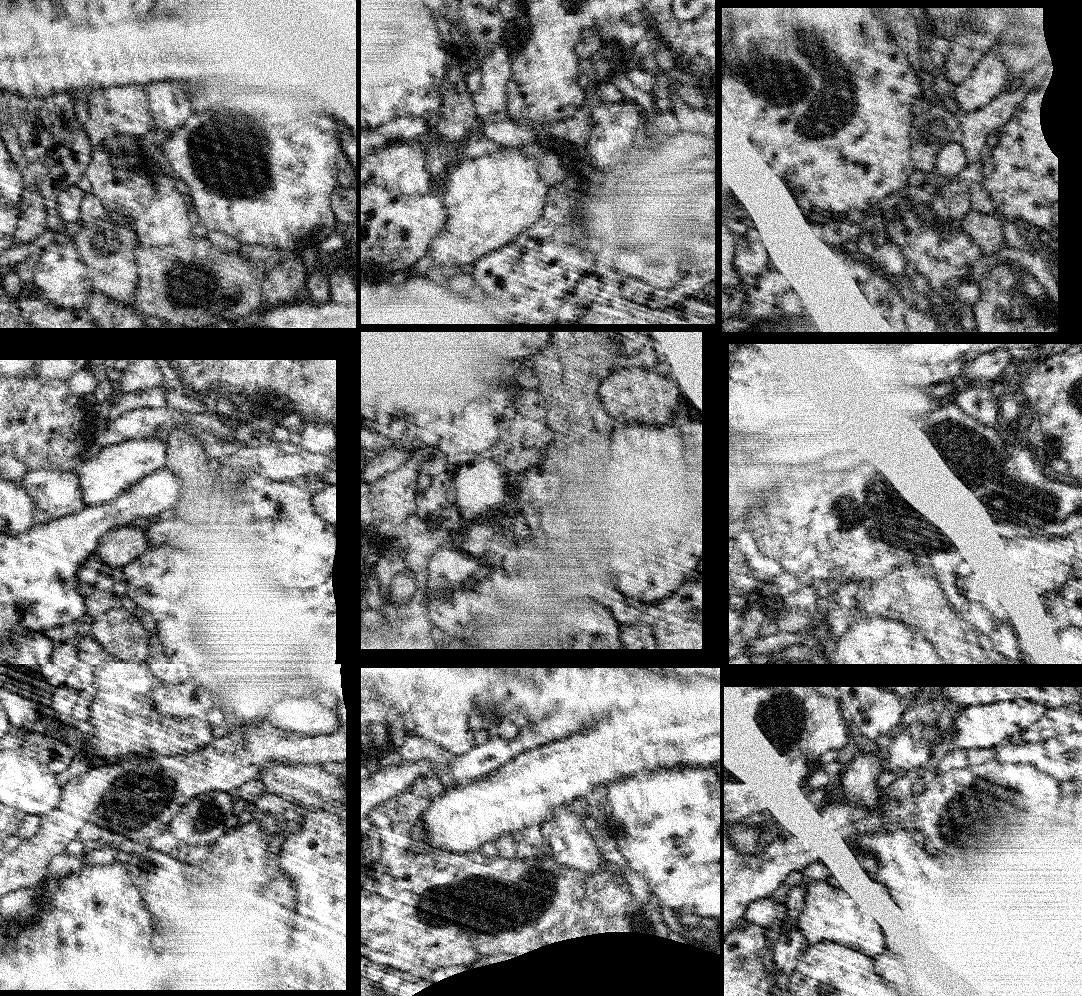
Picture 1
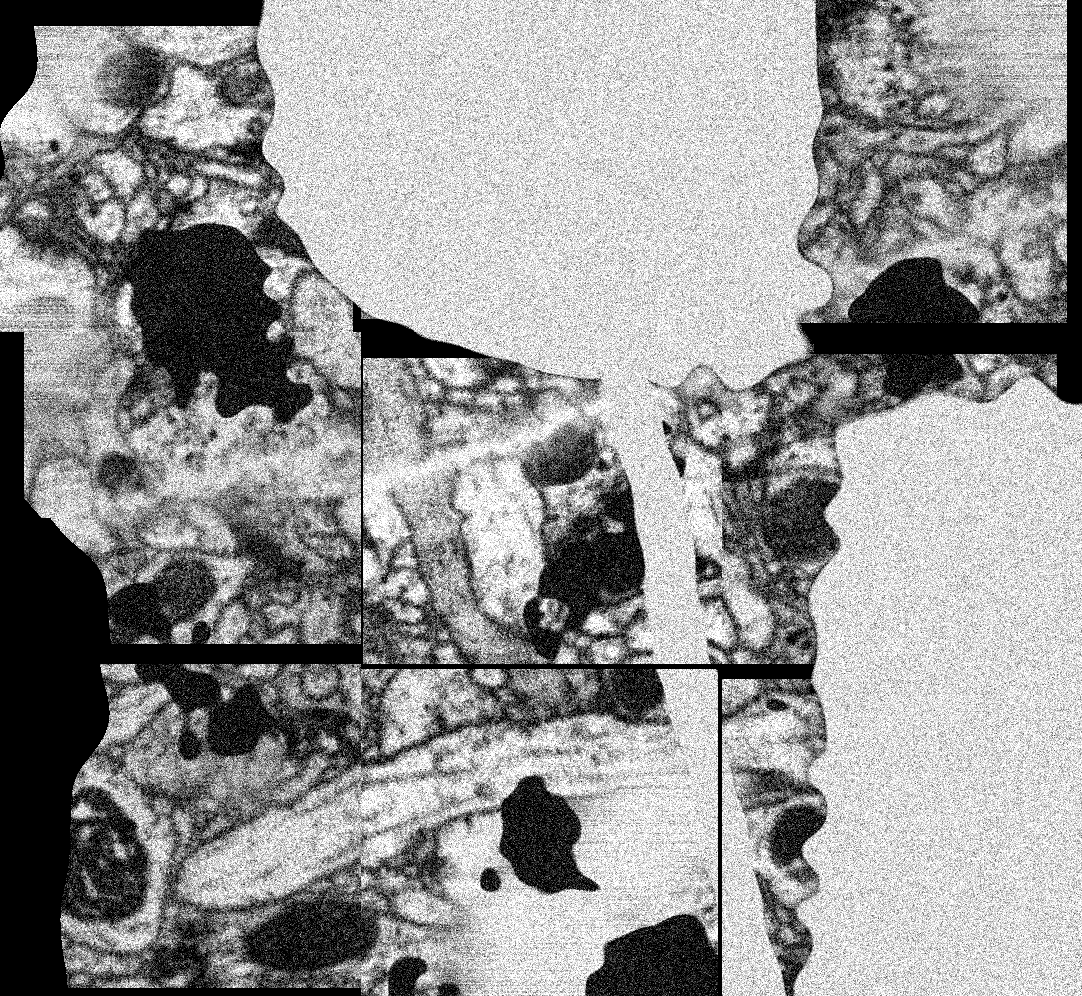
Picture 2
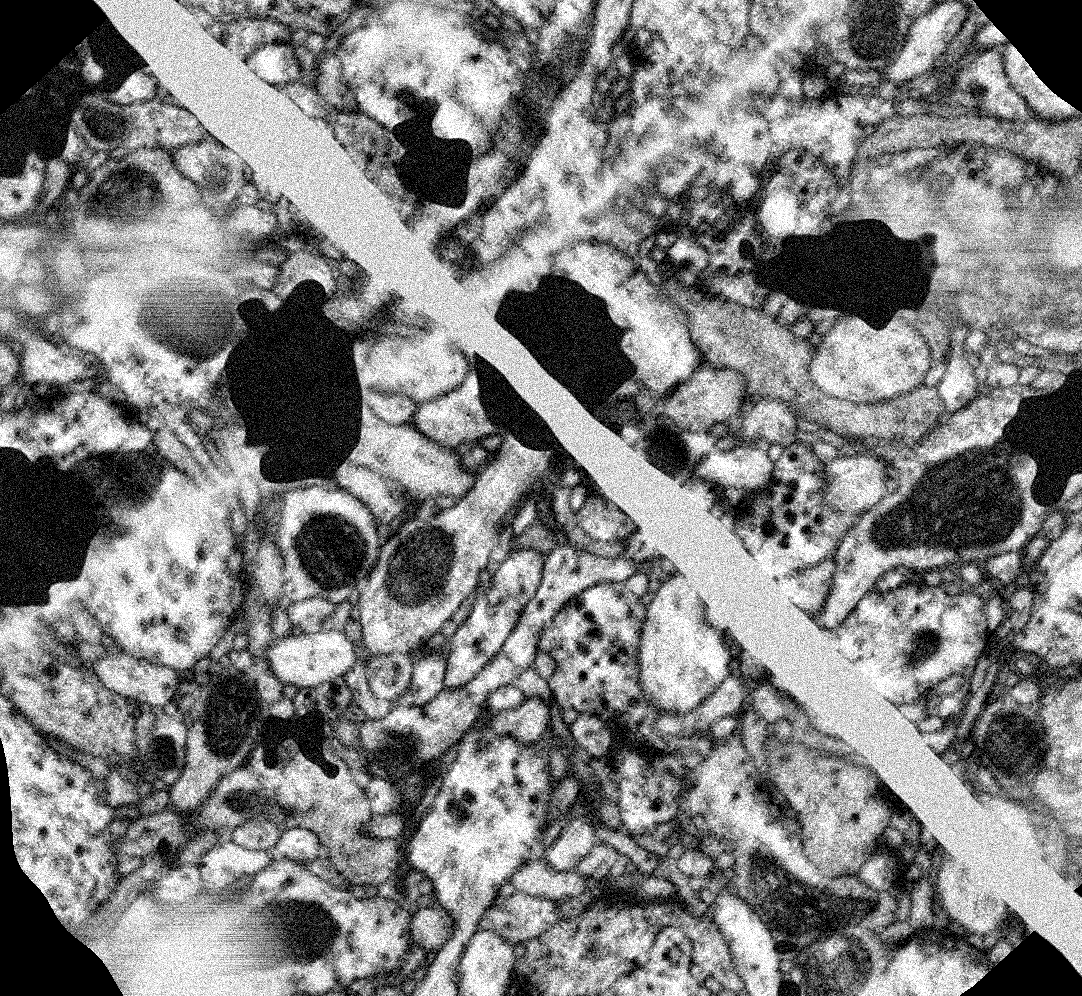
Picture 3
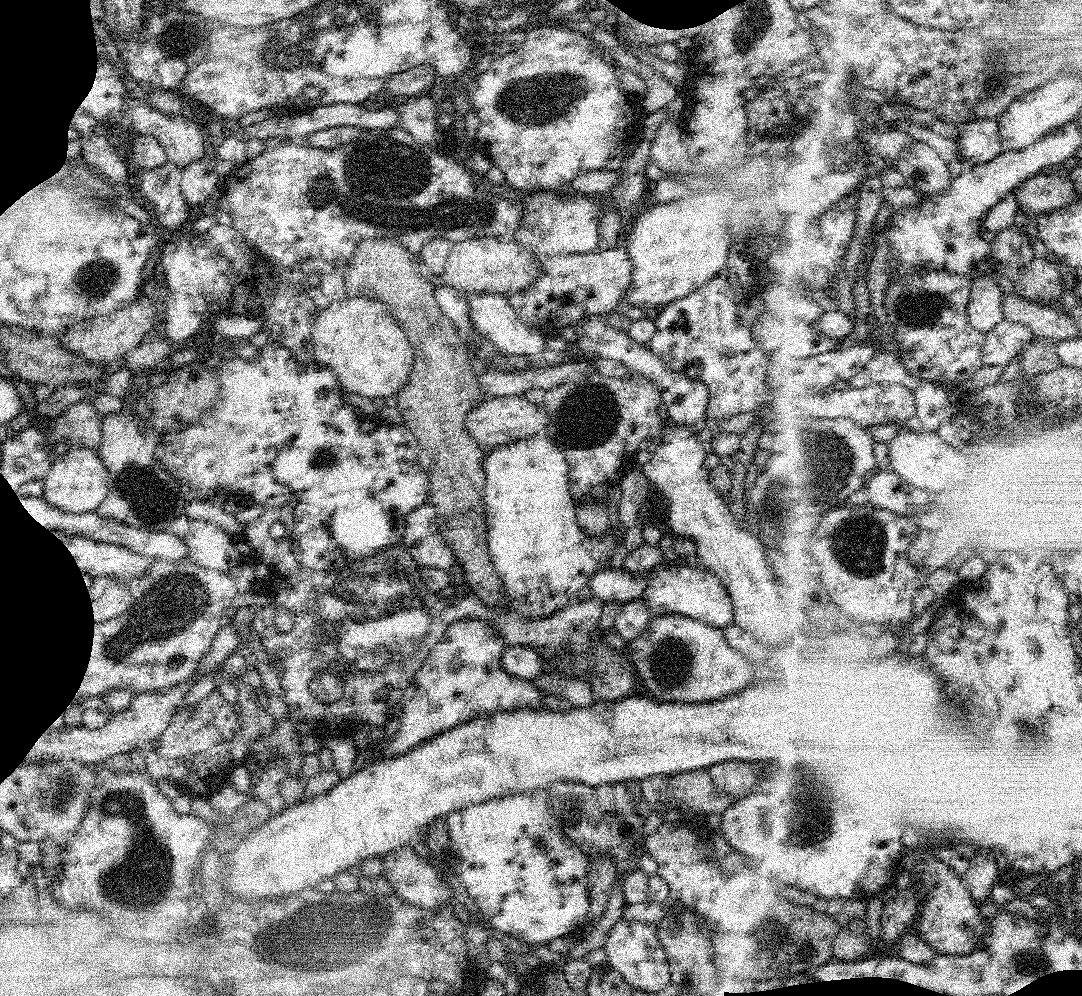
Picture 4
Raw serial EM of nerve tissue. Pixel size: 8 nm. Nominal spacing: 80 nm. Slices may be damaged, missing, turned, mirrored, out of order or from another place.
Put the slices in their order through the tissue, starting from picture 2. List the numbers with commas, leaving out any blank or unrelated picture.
2, 4, 1, 3

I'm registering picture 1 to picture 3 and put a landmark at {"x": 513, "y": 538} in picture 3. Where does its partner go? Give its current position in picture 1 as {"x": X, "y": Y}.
{"x": 893, "y": 775}

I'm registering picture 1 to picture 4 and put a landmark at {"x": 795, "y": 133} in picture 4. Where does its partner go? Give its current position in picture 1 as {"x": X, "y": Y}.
{"x": 619, "y": 85}

